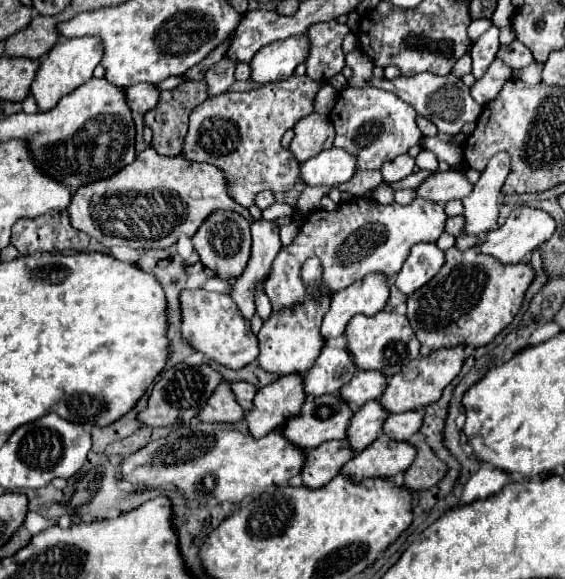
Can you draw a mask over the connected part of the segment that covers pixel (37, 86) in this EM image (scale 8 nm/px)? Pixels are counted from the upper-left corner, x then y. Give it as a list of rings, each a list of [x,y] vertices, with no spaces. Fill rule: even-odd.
[[[75,37],[55,45],[41,61],[37,77],[31,83],[31,93],[35,95],[39,109],[41,111],[53,109],[61,97],[75,91],[79,85],[87,83],[93,77],[95,67],[101,63],[101,57],[103,57],[103,43],[99,43],[99,39],[95,37]]]

